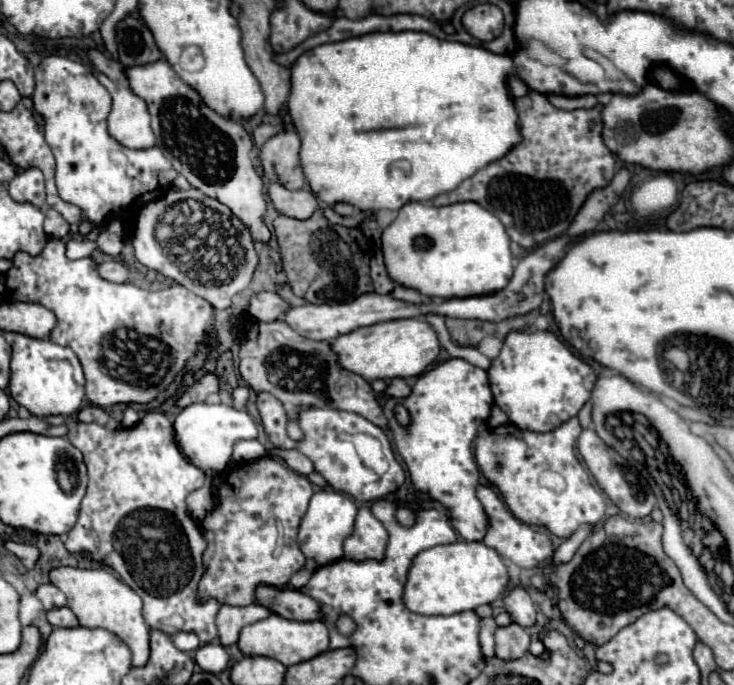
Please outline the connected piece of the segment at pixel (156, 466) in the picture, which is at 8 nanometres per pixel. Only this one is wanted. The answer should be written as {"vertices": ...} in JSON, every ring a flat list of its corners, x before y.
{"vertices":[[155,411,147,413,133,429,109,431,97,423,77,421,69,425,67,439,83,453,89,471,89,487,81,501,77,525,65,539,67,551,85,553,93,561,115,569,121,579,143,599,143,619,151,629,167,635,187,631,195,633,201,643,211,643,217,637,215,617,219,603,213,599,197,599,197,583,203,575,201,555,205,551,205,539,185,507,185,497,205,485,205,475,177,449,171,421]]}

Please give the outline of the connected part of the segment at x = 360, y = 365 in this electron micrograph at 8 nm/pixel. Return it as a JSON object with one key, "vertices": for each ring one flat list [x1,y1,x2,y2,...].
{"vertices":[[397,319,375,323,371,327,359,327,351,333,337,337,331,343,337,355,337,363,351,373,365,377,365,381,393,379,393,377,417,377,437,357,439,341,435,331,423,319]]}

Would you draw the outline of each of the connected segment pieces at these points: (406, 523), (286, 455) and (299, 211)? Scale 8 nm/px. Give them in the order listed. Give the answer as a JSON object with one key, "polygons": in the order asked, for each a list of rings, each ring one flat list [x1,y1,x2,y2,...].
{"polygons":[[[401,507,401,509,397,509,395,517,397,517,397,521,399,521,403,527,411,527,411,525,415,523,415,519,417,519,417,515,415,515,413,511,409,511,407,507]],[[271,447,271,449,267,449,267,453,281,457,293,471,297,471,297,473,301,473,301,475,309,475,309,473,313,471,313,463,311,463,305,455,301,455,299,451,295,451,295,449]],[[269,183,267,193,269,193,269,199,273,201,275,209,281,215,287,215,293,219,309,219,319,207,317,197,307,187,303,187,299,191,289,191,283,185]]]}

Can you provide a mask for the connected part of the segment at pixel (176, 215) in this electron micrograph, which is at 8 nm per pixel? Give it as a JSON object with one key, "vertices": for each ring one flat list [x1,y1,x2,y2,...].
{"vertices":[[169,189,145,205,137,215,131,243,137,261,147,269,177,281,217,309,231,305,231,297,251,283,259,265,251,233,243,221,227,205,191,189]]}

